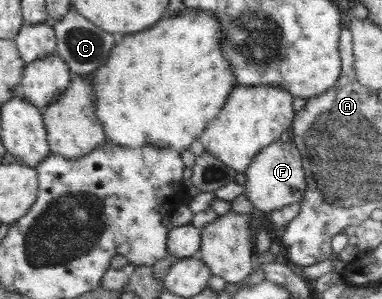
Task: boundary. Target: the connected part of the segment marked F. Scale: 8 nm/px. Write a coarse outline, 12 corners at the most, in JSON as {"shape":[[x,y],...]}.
{"shape":[[284,138],[245,173],[255,211],[300,203],[307,174],[300,149]]}

